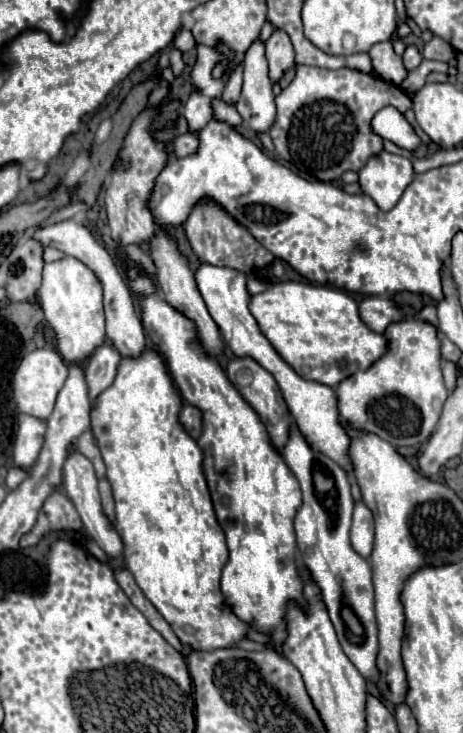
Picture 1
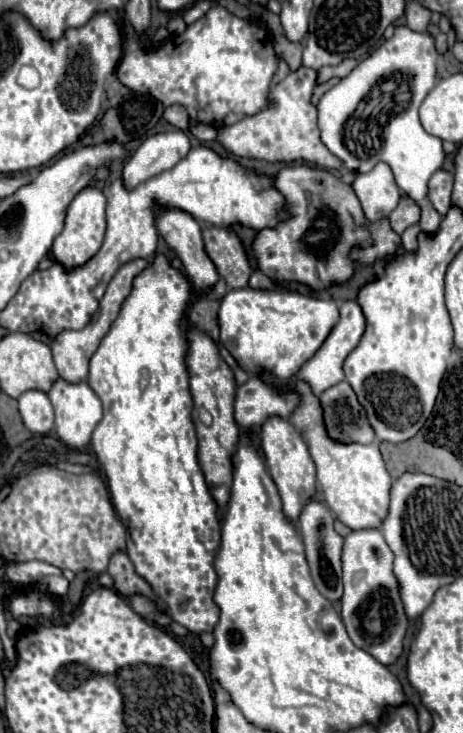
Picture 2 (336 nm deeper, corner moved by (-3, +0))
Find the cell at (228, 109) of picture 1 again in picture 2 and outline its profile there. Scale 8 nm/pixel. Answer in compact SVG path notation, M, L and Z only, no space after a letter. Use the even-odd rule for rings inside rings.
M195 123L193 125L193 135L201 141L213 141L217 139L217 129L211 125L203 125L203 123Z

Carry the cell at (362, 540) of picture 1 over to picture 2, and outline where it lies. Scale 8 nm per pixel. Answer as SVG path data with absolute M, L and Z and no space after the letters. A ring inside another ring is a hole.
M361 529L361 531L353 531L351 535L345 537L345 547L343 547L345 593L343 593L343 601L341 601L341 617L343 617L343 623L347 627L351 641L357 647L371 653L383 665L393 663L401 655L403 637L409 627L409 621L403 613L403 603L399 601L399 585L395 581L395 575L391 573L391 561L393 561L391 549L387 549L381 529Z

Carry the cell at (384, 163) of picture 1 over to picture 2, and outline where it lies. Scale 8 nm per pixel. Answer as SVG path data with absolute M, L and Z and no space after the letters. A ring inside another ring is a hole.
M377 163L369 173L357 173L353 189L369 221L387 217L399 203L399 187L387 163Z

